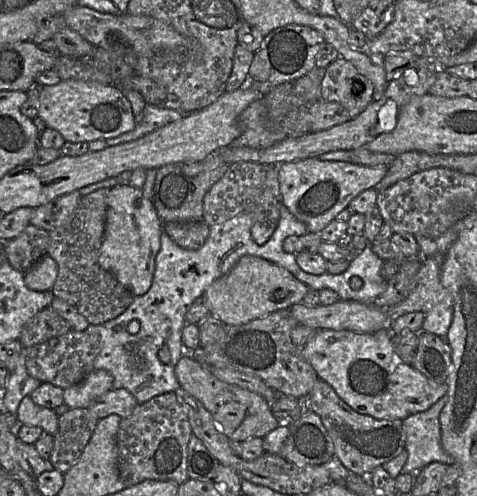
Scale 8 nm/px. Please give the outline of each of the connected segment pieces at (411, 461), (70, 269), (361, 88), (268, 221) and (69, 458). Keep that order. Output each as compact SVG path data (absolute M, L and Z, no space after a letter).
M447 394L428 410L412 414L403 420L408 452L403 473L416 474L432 462L454 464L453 458L441 446L440 413L447 403Z
M103 188L80 198L75 210L59 228L48 232L49 245L47 254L58 265L58 275L52 291L55 297L65 300L74 306L89 322L100 325L122 314L133 302L135 296L127 287L118 281L114 274L104 270L99 264L99 249L101 247L106 224L106 199L110 189Z
M339 56L325 68L321 98L327 102L339 102L352 118L366 109L373 96L373 83L352 62Z
M237 162L230 165L221 179L204 196L203 221L208 226L223 224L246 212L252 219L252 239L258 245L265 244L273 235L280 219L279 165L254 162Z
M88 408L69 409L59 415L58 431L53 435L54 447L49 459L56 470L65 474L79 460L98 420Z

